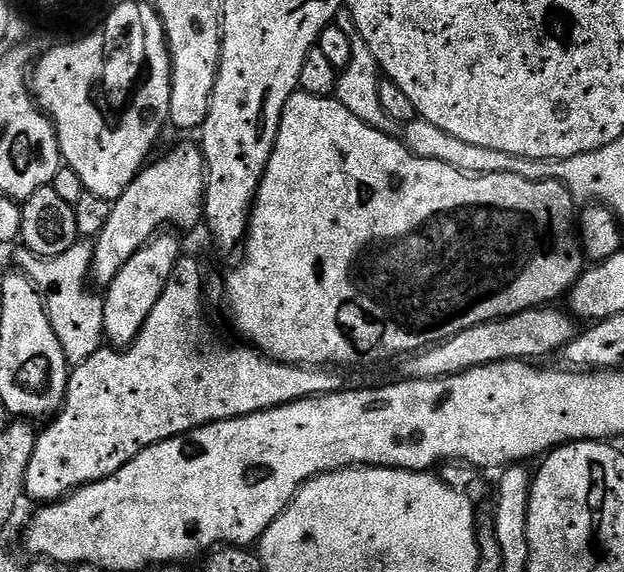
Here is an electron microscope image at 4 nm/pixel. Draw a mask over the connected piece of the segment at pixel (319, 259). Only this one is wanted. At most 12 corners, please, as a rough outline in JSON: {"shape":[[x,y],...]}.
{"shape":[[283,110],[236,333],[371,367],[554,304],[562,183]]}

